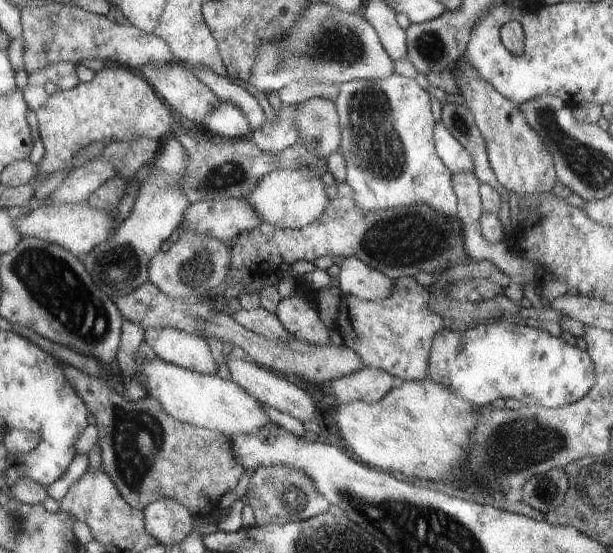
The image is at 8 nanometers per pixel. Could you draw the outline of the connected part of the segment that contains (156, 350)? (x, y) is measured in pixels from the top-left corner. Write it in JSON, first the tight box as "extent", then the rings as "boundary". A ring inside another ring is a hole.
{"extent":[144,328,218,374],"boundary":[[[146,328],[144,344],[148,344],[152,348],[152,354],[166,364],[196,374],[218,374],[210,346],[206,338],[198,334],[186,334],[174,328]]]}

